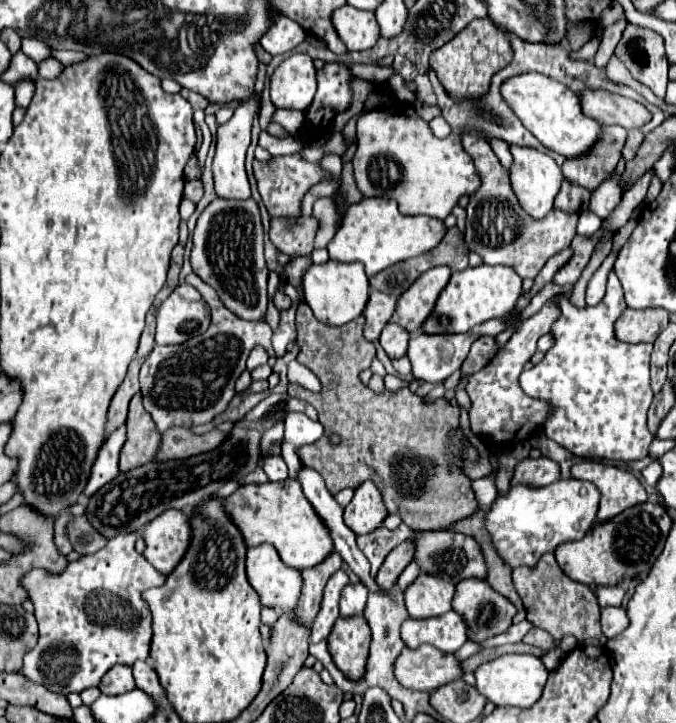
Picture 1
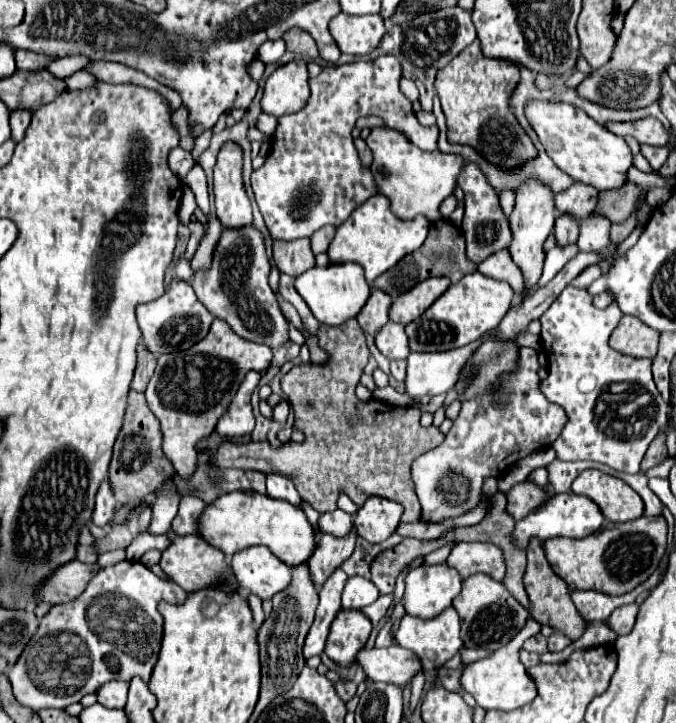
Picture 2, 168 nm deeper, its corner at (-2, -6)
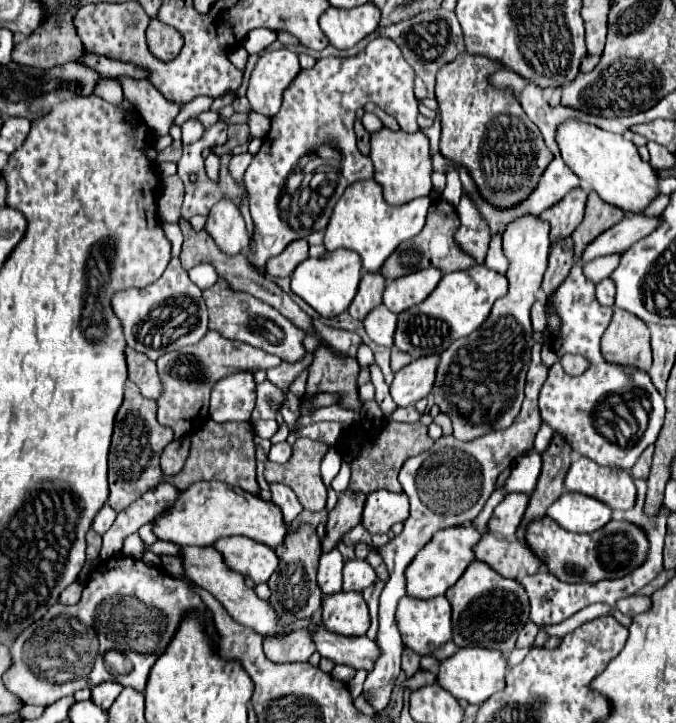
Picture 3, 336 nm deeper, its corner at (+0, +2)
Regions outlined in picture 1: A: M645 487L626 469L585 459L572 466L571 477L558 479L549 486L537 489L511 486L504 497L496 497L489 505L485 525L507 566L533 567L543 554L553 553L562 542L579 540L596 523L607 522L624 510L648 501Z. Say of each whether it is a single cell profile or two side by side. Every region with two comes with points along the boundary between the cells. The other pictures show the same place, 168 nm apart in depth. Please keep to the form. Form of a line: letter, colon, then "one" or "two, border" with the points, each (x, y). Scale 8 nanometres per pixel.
A: two, border (570, 477), (590, 481), (597, 488), (600, 496), (596, 513), (597, 522)

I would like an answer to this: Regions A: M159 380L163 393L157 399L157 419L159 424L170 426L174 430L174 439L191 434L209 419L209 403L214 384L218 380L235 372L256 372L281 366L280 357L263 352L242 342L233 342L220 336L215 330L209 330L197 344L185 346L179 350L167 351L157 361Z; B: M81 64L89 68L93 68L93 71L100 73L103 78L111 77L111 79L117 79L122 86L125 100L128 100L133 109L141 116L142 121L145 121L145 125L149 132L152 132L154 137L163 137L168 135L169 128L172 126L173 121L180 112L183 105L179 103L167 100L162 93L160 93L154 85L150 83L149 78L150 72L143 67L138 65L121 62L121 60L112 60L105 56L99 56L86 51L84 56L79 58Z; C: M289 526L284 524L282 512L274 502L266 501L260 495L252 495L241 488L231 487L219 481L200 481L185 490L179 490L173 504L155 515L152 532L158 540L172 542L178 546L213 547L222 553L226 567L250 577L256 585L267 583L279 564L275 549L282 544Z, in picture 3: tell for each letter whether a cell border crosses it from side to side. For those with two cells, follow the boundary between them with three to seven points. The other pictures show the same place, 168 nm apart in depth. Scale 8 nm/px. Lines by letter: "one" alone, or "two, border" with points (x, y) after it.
A: one
B: two, border (116, 78), (119, 75), (127, 75), (135, 79), (146, 79)
C: two, border (213, 546), (220, 537), (240, 534), (265, 543), (274, 549)

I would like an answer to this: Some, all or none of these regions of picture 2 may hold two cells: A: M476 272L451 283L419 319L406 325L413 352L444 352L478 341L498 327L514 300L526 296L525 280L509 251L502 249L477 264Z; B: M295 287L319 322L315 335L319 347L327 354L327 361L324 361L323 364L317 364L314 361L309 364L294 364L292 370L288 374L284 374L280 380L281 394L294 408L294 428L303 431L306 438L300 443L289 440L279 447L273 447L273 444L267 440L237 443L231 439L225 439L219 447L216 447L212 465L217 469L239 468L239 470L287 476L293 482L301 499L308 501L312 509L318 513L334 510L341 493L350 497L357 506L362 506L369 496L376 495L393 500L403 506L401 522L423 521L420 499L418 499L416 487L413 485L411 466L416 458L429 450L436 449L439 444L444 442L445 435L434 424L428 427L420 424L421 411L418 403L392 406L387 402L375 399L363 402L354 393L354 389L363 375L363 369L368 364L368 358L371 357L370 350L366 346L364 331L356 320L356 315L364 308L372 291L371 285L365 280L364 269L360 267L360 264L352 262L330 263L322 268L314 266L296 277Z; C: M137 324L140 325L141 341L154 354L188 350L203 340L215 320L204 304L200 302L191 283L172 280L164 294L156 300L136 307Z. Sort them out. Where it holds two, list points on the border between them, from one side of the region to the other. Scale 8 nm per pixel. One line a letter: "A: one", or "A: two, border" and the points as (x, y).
A: two, border (477, 271), (503, 279), (509, 285), (516, 298)
B: two, border (355, 318), (347, 319), (339, 325), (319, 323)
C: one

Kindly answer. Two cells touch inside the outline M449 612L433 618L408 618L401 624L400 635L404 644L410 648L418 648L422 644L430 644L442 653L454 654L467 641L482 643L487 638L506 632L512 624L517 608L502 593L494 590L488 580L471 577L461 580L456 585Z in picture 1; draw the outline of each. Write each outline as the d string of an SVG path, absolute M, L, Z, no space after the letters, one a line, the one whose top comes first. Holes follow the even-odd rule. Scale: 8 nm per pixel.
M476 577L466 578L458 582L451 605L452 609L466 623L467 638L473 643L482 643L487 638L506 632L513 622L512 618L517 613L517 608L514 607L514 604L508 598L505 598L502 593L494 590L488 580Z
M450 609L449 612L433 618L404 620L400 635L404 644L410 648L430 644L442 653L454 654L469 641L466 631L466 623L455 610Z

